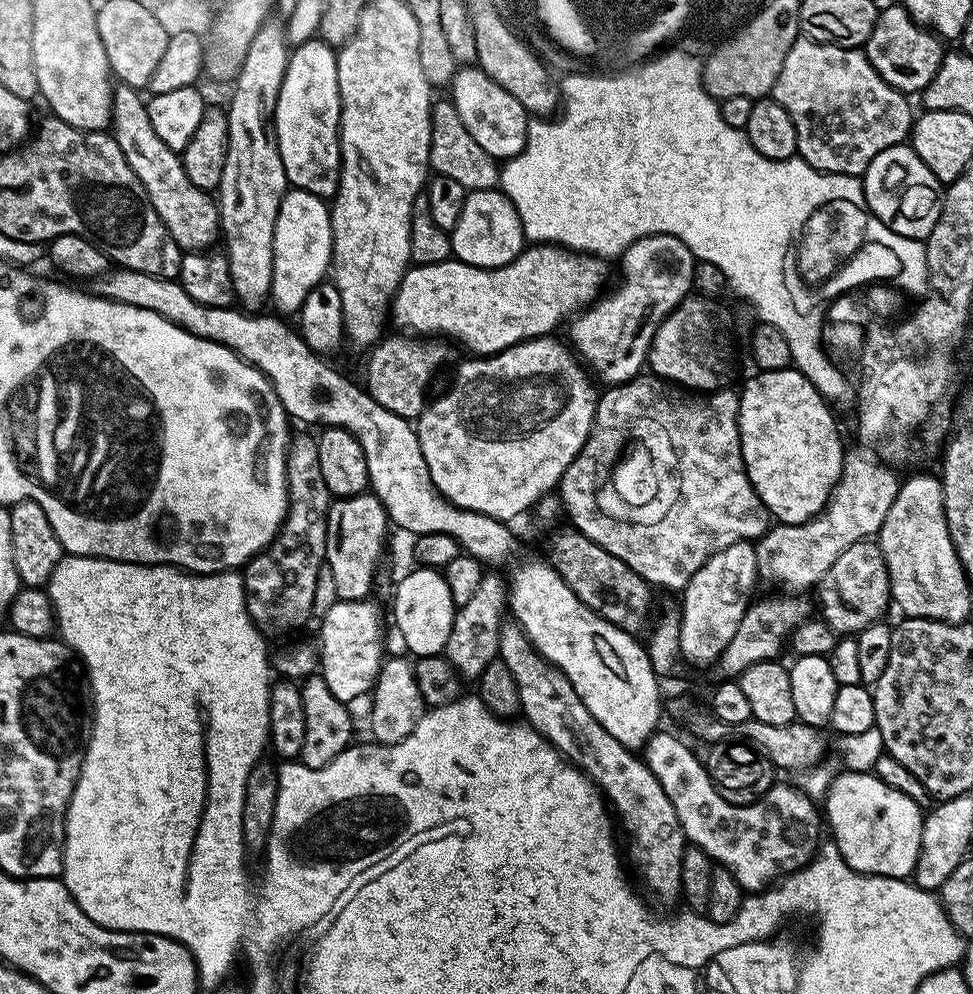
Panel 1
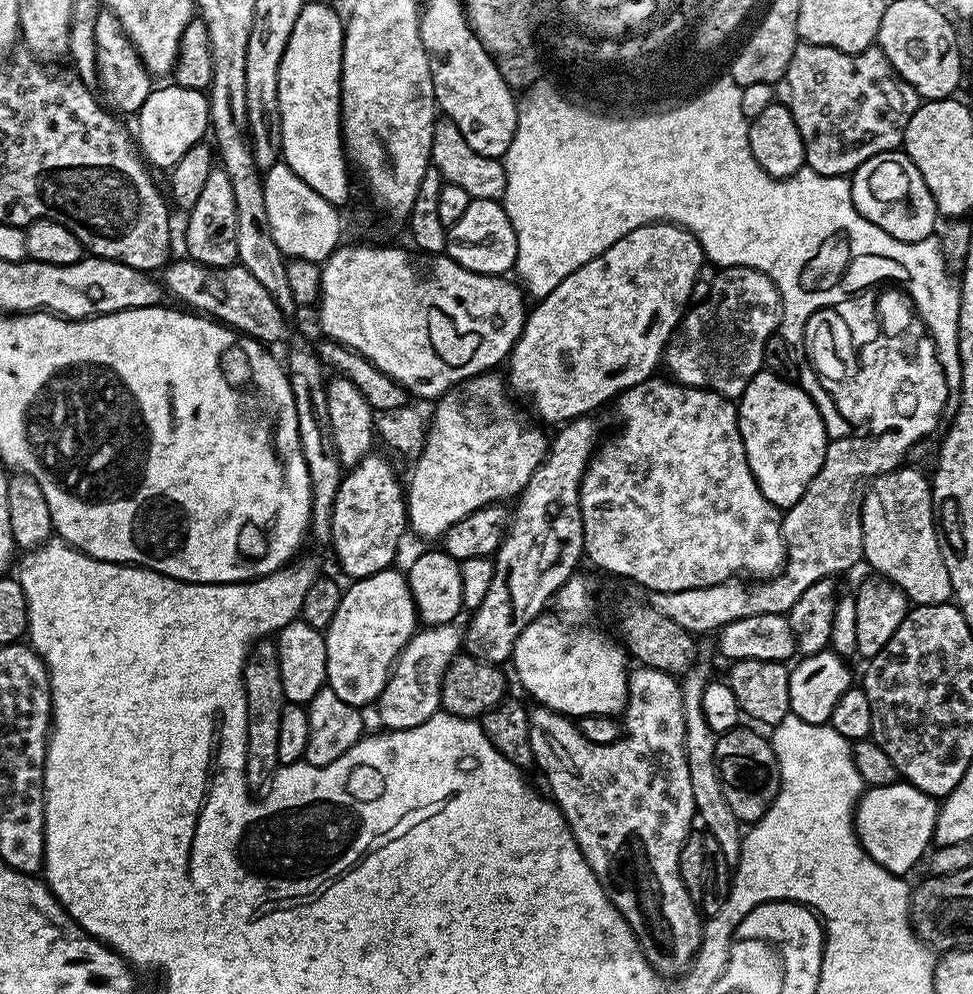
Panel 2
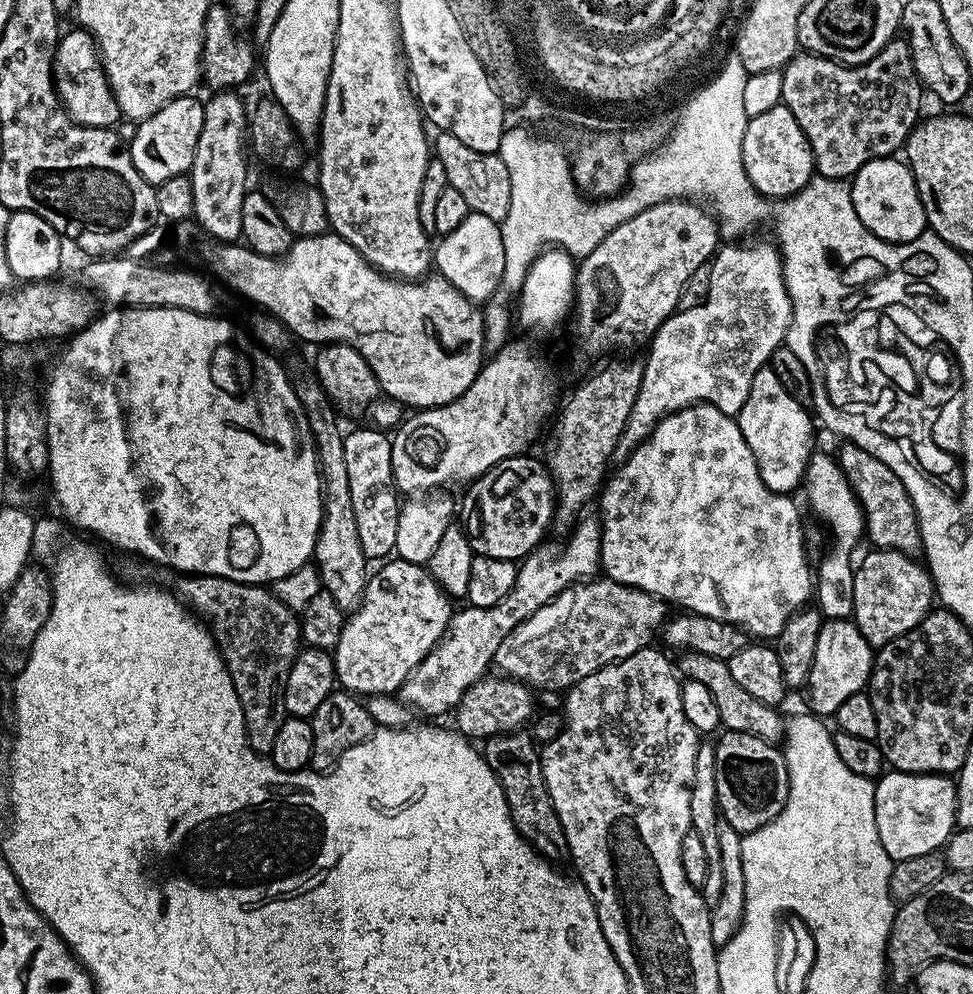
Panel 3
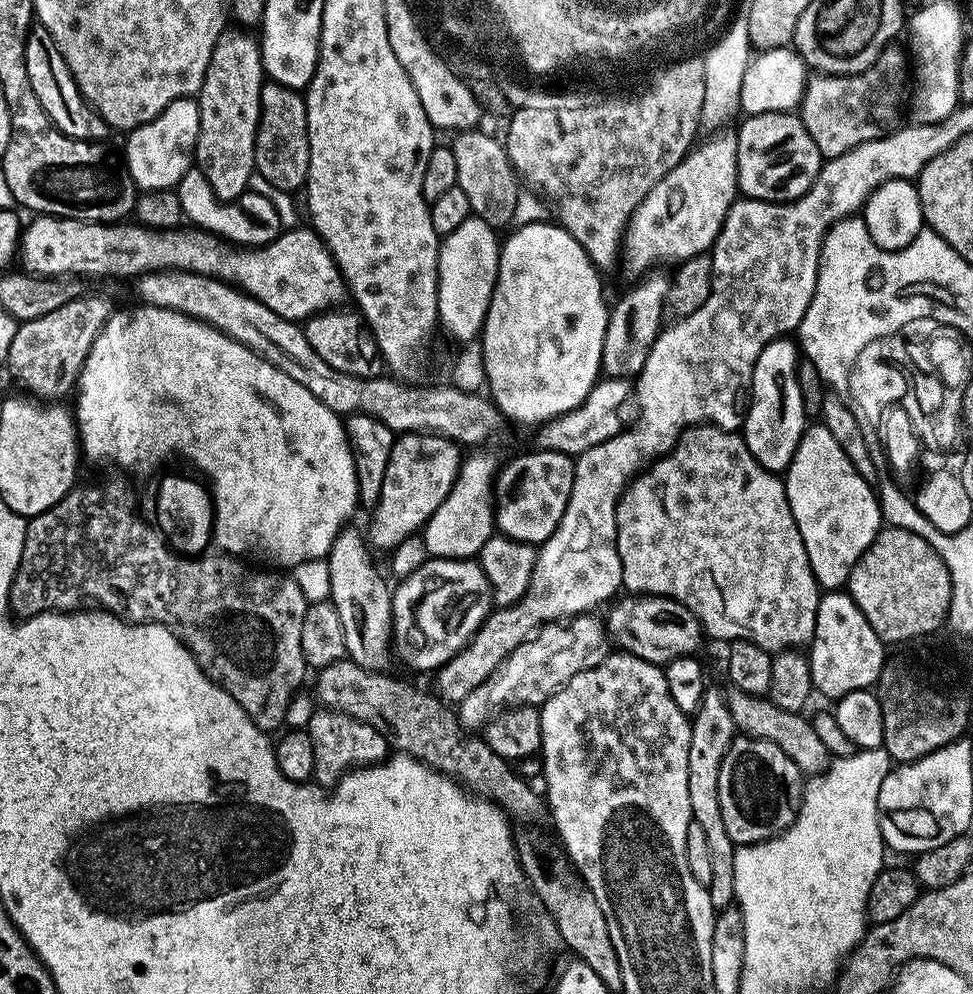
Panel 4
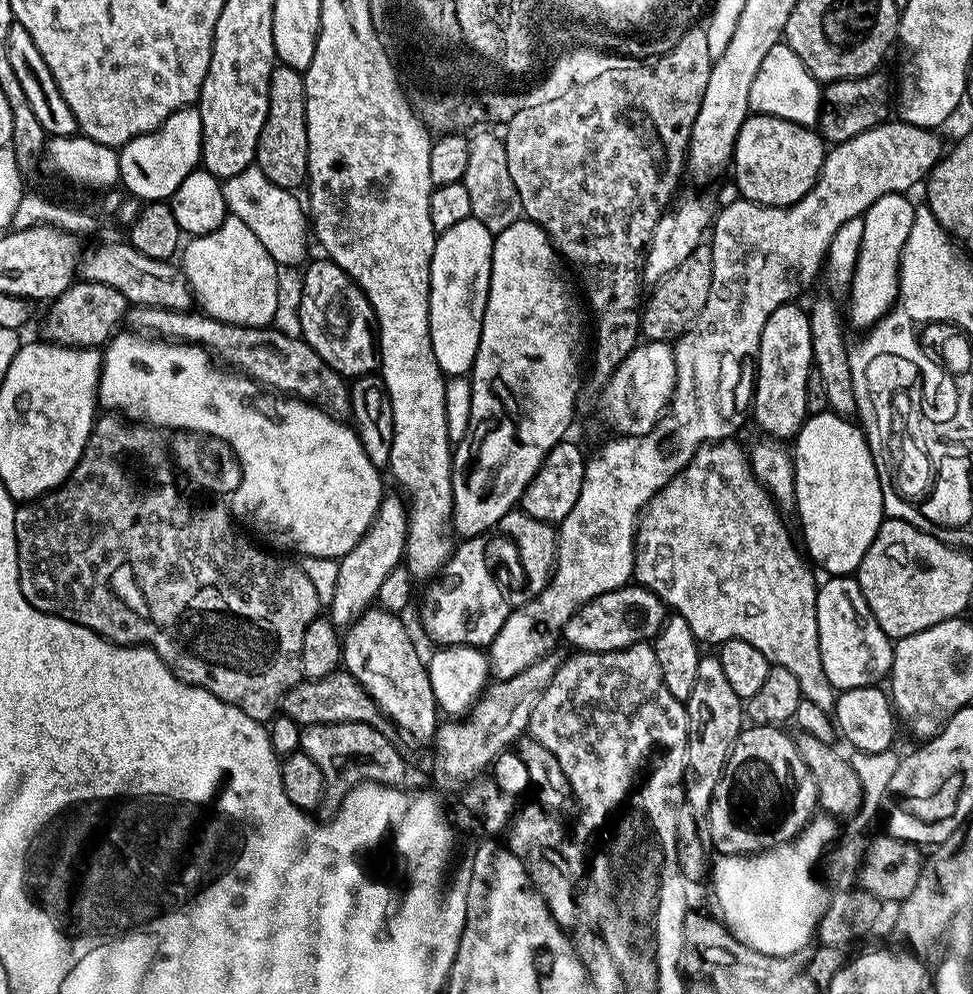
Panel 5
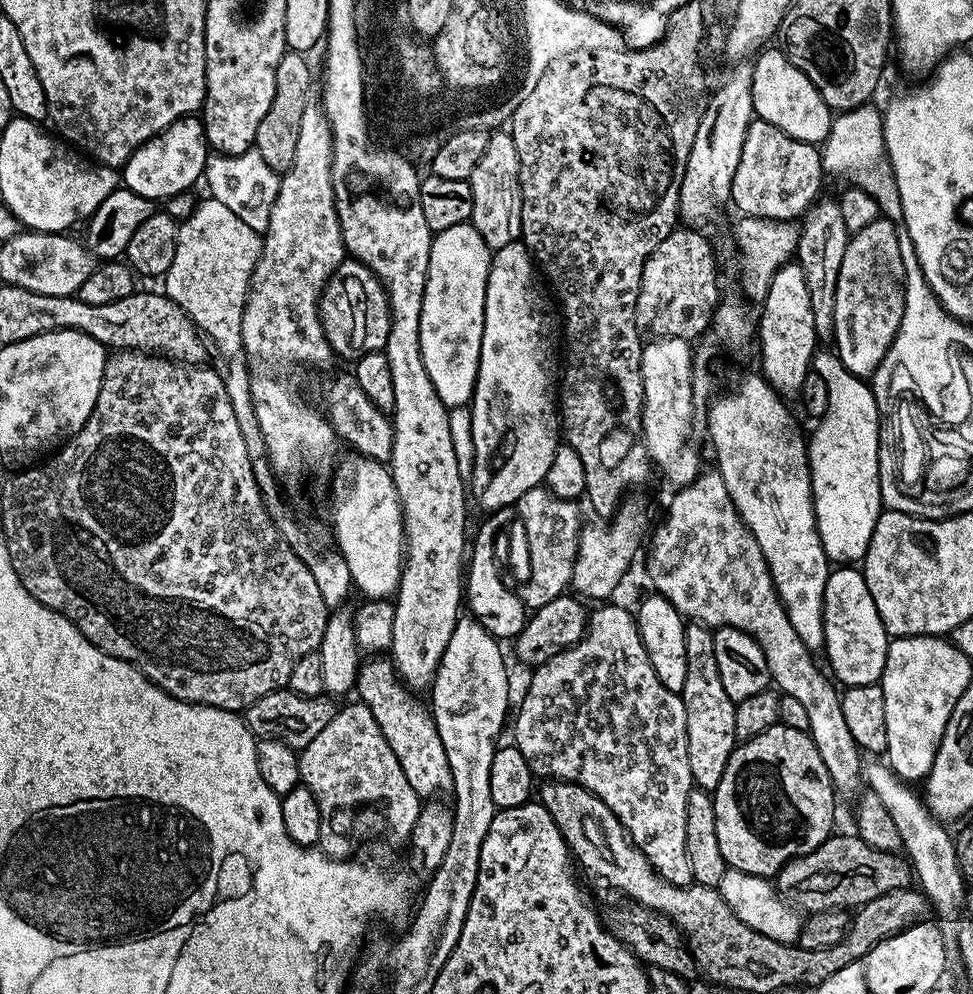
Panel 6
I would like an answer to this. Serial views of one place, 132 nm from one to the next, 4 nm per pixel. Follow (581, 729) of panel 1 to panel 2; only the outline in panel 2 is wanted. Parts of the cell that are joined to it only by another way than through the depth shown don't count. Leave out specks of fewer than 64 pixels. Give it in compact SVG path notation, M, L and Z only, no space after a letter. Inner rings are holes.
M636 666L631 669L628 677L628 705L625 706L622 716L624 720L624 737L616 740L613 744L595 744L592 740L587 740L578 729L575 728L573 721L569 717L552 712L543 706L536 706L529 711L528 721L530 722L530 746L532 747L532 759L535 767L541 768L548 775L548 788L551 799L558 805L560 812L568 820L570 830L574 838L582 841L585 853L588 856L590 870L602 881L608 890L608 896L612 904L619 912L624 915L628 924L632 928L636 941L640 944L642 954L647 958L648 963L658 975L665 978L679 978L688 971L691 963L696 958L696 951L700 948L702 939L702 912L698 907L697 901L692 899L692 895L686 890L682 882L682 874L679 873L679 852L683 844L688 839L689 833L693 831L694 821L697 819L696 807L694 806L694 789L690 787L690 766L686 762L686 722L684 721L684 699L680 689L681 681L675 676L666 674L662 670L654 670L643 666ZM607 848L613 848L616 852L640 852L644 851L645 856L594 856L592 852L604 852Z

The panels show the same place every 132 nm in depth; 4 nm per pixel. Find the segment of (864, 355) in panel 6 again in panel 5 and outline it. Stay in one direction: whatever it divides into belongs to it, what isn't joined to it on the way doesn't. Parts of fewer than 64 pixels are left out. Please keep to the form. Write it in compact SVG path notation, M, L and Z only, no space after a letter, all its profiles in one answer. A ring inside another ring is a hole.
M891 192L878 202L874 202L868 207L862 219L864 229L862 230L862 242L860 243L860 253L856 256L856 272L852 276L850 291L852 291L852 305L849 306L848 312L852 315L852 320L856 324L861 324L864 330L871 329L873 325L884 319L892 311L897 303L900 294L900 256L906 246L906 238L916 221L917 205L908 201L907 195Z

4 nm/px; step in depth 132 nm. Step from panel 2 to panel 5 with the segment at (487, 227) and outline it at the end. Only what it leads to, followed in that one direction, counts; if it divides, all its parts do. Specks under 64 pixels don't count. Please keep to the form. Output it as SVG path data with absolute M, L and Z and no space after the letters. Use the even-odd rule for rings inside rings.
M467 216L462 222L458 222L454 226L450 226L450 230L439 233L434 246L434 254L432 255L432 265L430 266L430 294L428 295L428 321L430 322L430 342L434 346L434 358L438 358L438 366L445 377L468 376L472 370L472 364L476 361L478 354L478 346L480 345L480 335L482 334L482 322L484 321L484 311L486 310L486 302L488 301L488 287L490 286L490 278L492 277L492 242L494 233L486 230L486 226L482 226L482 222L478 222L472 216Z

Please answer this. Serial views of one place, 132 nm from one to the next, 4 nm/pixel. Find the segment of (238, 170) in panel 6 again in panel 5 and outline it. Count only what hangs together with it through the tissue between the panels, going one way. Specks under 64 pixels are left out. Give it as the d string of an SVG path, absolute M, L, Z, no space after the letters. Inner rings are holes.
M255 166L242 170L242 174L234 174L234 178L223 181L222 185L227 211L254 230L259 242L262 242L276 263L280 266L305 263L308 236L310 240L310 220L305 205L296 197L295 191L274 186L274 182L270 182L270 178L266 178L266 174L262 174L262 170Z

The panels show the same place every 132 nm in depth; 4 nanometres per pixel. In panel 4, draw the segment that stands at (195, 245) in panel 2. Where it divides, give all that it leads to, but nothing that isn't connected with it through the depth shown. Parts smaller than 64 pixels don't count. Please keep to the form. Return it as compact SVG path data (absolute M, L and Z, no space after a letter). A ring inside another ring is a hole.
M232 26L221 32L214 50L210 54L210 66L204 75L204 81L198 93L200 106L200 121L198 122L198 138L196 139L195 167L200 168L221 201L235 201L244 192L249 191L254 162L254 142L256 141L256 127L260 117L260 91L266 83L266 73L260 42L251 31L240 26Z

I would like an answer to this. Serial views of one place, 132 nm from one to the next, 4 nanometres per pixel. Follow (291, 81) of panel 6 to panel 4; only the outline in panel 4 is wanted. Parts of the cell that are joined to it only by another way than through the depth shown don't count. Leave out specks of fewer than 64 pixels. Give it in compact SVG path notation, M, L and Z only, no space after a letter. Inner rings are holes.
M266 82L260 91L260 117L256 127L256 141L254 142L254 171L262 174L270 186L278 186L278 190L299 193L308 183L310 170L310 138L308 137L308 115L304 105L304 96L297 89L287 88L275 82Z

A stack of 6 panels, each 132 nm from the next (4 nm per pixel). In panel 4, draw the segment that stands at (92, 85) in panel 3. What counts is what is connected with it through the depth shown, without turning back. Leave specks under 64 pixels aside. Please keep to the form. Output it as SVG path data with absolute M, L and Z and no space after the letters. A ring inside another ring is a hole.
M33 26L28 30L28 37L24 43L24 57L26 58L26 74L30 78L30 86L34 94L38 94L38 102L42 102L42 110L52 120L52 125L62 134L75 140L107 141L110 129L107 122L98 115L91 104L85 100L74 82L72 72L66 66L62 54L56 49L56 43L50 38L45 28Z

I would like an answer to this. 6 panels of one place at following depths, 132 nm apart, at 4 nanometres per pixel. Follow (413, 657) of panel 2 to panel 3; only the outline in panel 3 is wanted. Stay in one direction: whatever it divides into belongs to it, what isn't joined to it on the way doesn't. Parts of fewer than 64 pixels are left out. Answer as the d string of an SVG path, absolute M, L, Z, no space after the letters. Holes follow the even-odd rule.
M581 515L567 536L564 552L537 550L524 557L516 573L516 584L502 603L489 608L464 606L461 612L459 609L453 615L444 637L430 650L430 654L426 654L426 658L422 658L422 662L418 662L416 669L400 688L399 699L409 709L417 713L425 712L428 716L451 713L462 694L489 671L495 661L498 645L502 643L502 638L506 638L506 634L510 634L510 630L534 614L534 610L549 604L554 597L595 577L601 571L599 519L595 515Z

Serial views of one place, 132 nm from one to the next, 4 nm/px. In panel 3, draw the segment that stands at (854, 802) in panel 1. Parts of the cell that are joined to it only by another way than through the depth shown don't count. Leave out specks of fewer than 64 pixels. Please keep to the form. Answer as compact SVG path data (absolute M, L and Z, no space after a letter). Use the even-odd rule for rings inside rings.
M888 770L875 786L878 838L893 862L943 849L957 827L956 786L951 775Z

